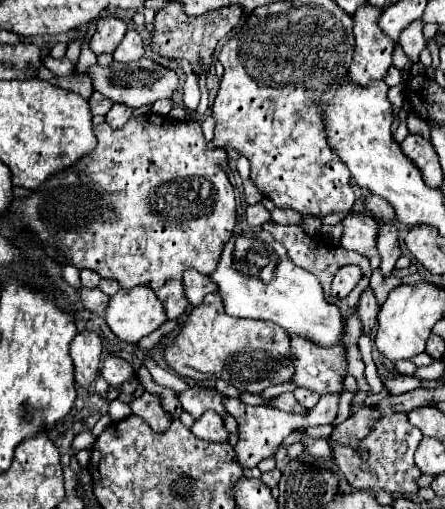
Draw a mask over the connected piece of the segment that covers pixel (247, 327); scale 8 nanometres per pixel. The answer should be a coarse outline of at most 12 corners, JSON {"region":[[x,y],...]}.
{"region":[[217,293],[163,349],[193,367],[259,393],[291,379],[289,335],[229,317]]}

